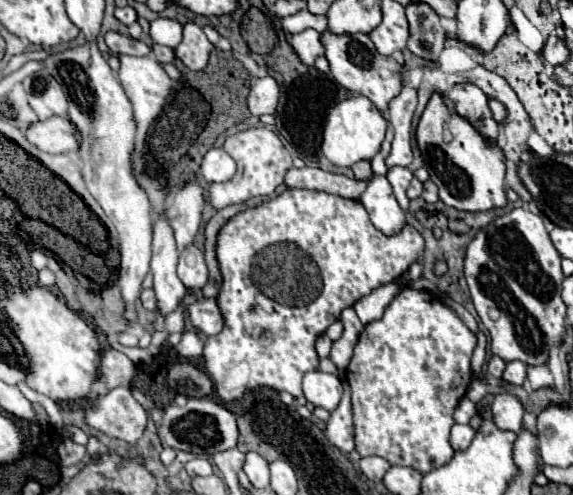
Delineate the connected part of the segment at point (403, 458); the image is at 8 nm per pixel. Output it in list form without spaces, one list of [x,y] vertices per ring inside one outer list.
[[[404,286],[384,310],[380,320],[366,324],[354,356],[346,368],[346,380],[352,388],[352,410],[356,430],[356,450],[360,456],[382,456],[392,466],[410,466],[426,474],[448,464],[454,456],[450,446],[450,428],[454,426],[452,412],[472,382],[472,352],[476,334],[430,290]]]

